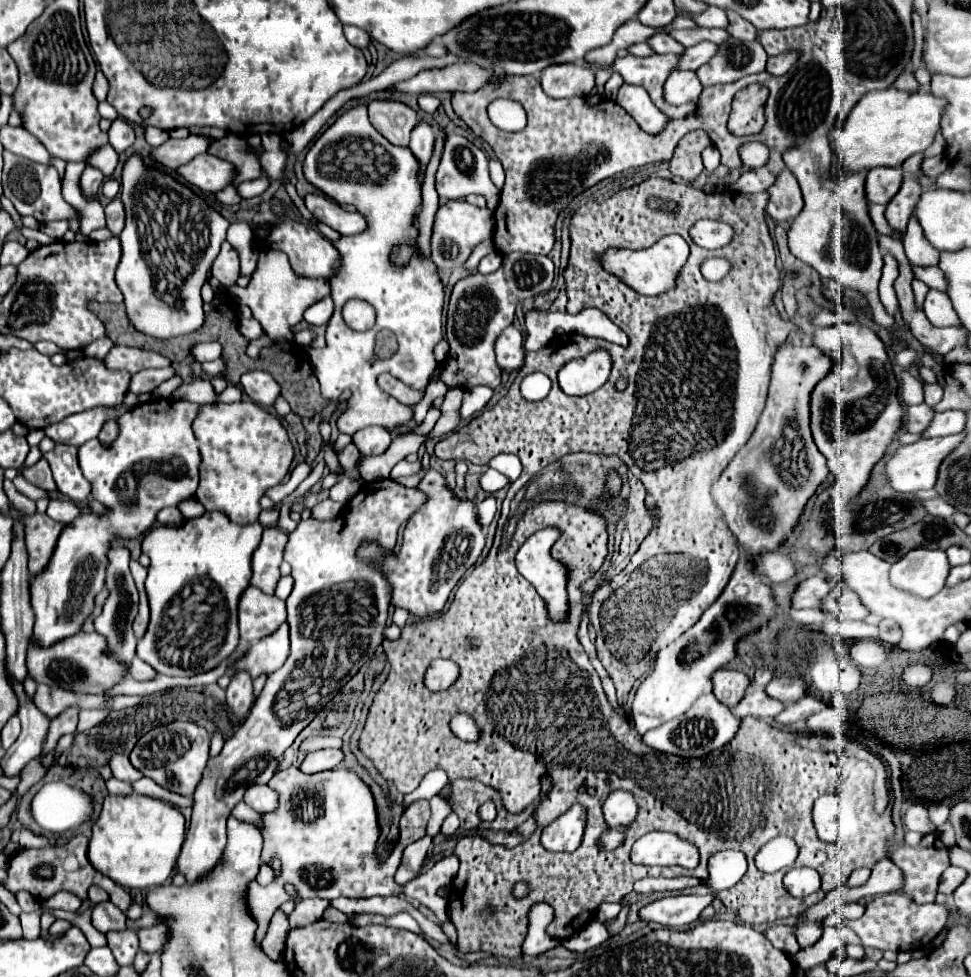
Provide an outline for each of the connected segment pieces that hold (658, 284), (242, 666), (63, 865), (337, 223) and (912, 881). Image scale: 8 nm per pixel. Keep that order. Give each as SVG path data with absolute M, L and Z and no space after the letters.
M679 235L662 237L660 243L652 245L650 249L642 251L628 251L628 249L608 249L602 257L604 269L614 273L620 281L632 287L636 293L645 296L656 296L666 293L676 285L676 277L689 256L689 246Z
M284 621L276 633L260 639L254 643L242 657L232 663L232 671L248 671L252 679L260 675L270 675L278 671L290 653L290 639L288 639L288 623Z
M84 833L74 835L68 843L60 845L60 847L42 847L42 849L20 849L12 861L10 861L10 869L8 869L8 883L6 889L10 889L12 893L16 891L28 891L30 895L38 897L38 901L44 901L48 897L52 897L58 891L70 891L76 893L80 899L86 899L86 891L90 885L100 885L112 899L114 905L118 905L122 911L126 911L130 907L130 893L116 885L110 877L104 877L102 873L98 873L92 863L88 861L88 841L90 837Z
M310 193L304 197L304 201L306 201L308 211L318 221L324 221L332 229L336 229L340 235L356 235L356 233L362 233L366 229L366 221L358 211L348 213L334 199L330 199L326 195Z
M930 833L922 839L920 847L910 847L910 845L898 845L890 847L890 859L904 871L904 887L902 891L910 895L916 903L934 903L936 893L938 893L938 881L940 875L950 867L948 861L948 847L940 841L938 833Z

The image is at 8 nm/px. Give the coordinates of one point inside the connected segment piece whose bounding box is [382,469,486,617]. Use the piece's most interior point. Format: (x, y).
(442, 540)

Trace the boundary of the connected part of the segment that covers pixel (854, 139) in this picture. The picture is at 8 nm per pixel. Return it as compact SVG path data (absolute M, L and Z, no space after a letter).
M888 87L888 89L866 93L850 111L850 115L846 117L846 123L842 127L836 127L832 133L838 167L844 169L846 173L854 173L860 169L868 171L872 167L900 167L910 155L922 153L924 149L932 145L936 133L940 131L940 119L942 119L944 109L946 109L946 99L936 97L924 89L900 91L896 87Z

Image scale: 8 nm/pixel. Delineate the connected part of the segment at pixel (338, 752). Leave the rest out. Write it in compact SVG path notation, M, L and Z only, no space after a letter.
M320 749L320 751L312 751L308 753L308 757L304 759L304 763L300 765L300 769L308 775L318 773L318 771L328 771L338 767L344 761L344 753L342 749Z

